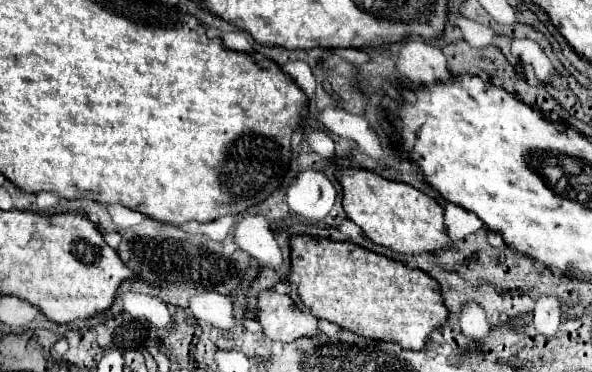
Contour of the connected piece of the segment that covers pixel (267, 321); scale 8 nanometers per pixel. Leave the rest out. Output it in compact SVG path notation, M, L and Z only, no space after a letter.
M263 290L257 296L257 318L263 334L271 340L293 342L303 336L315 336L319 332L317 318L295 308L289 296L275 290Z

